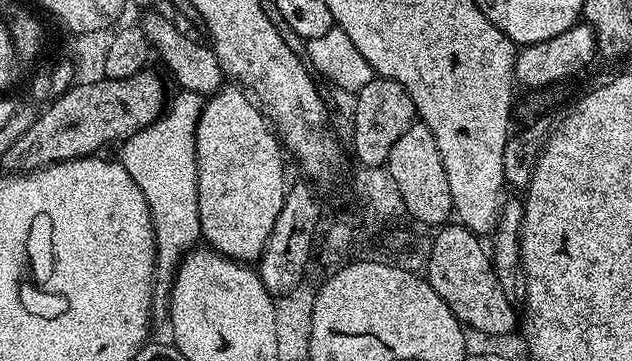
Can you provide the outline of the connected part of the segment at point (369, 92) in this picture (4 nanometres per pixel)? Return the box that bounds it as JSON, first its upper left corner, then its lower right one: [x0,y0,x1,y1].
[351,78,417,167]

